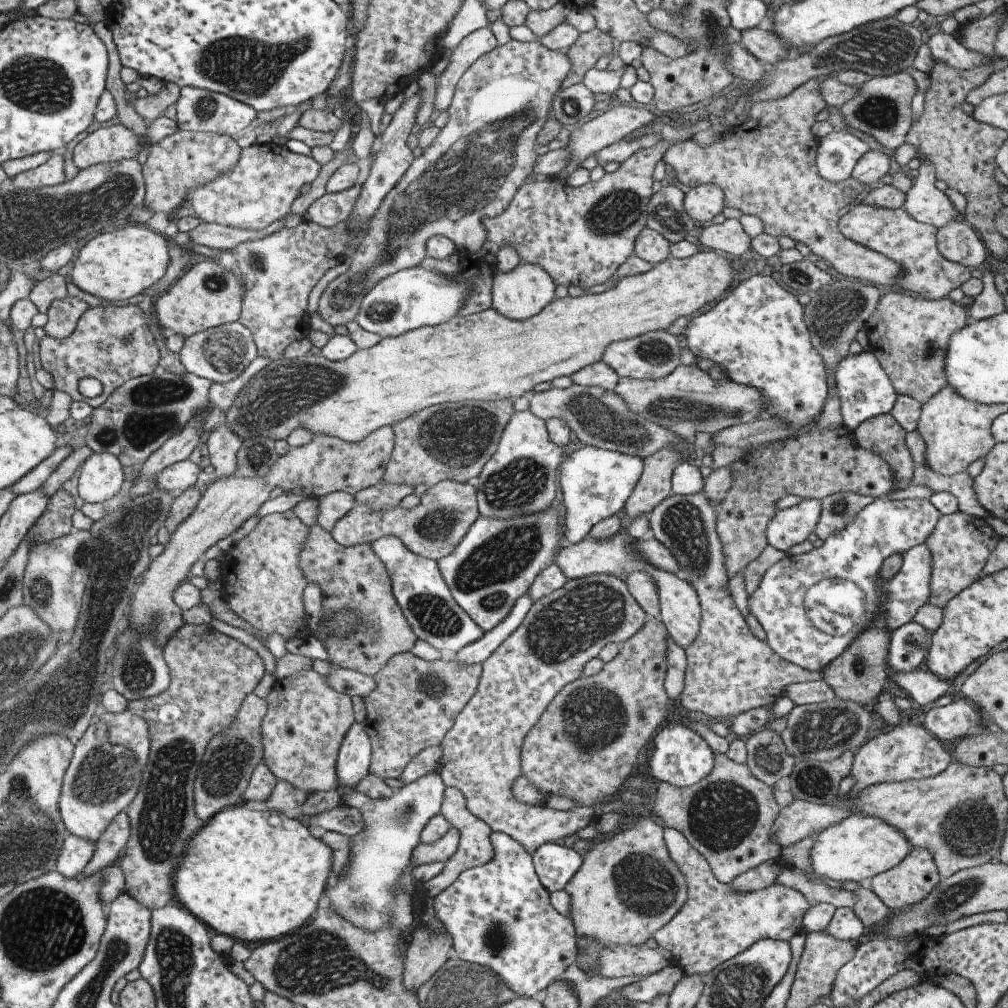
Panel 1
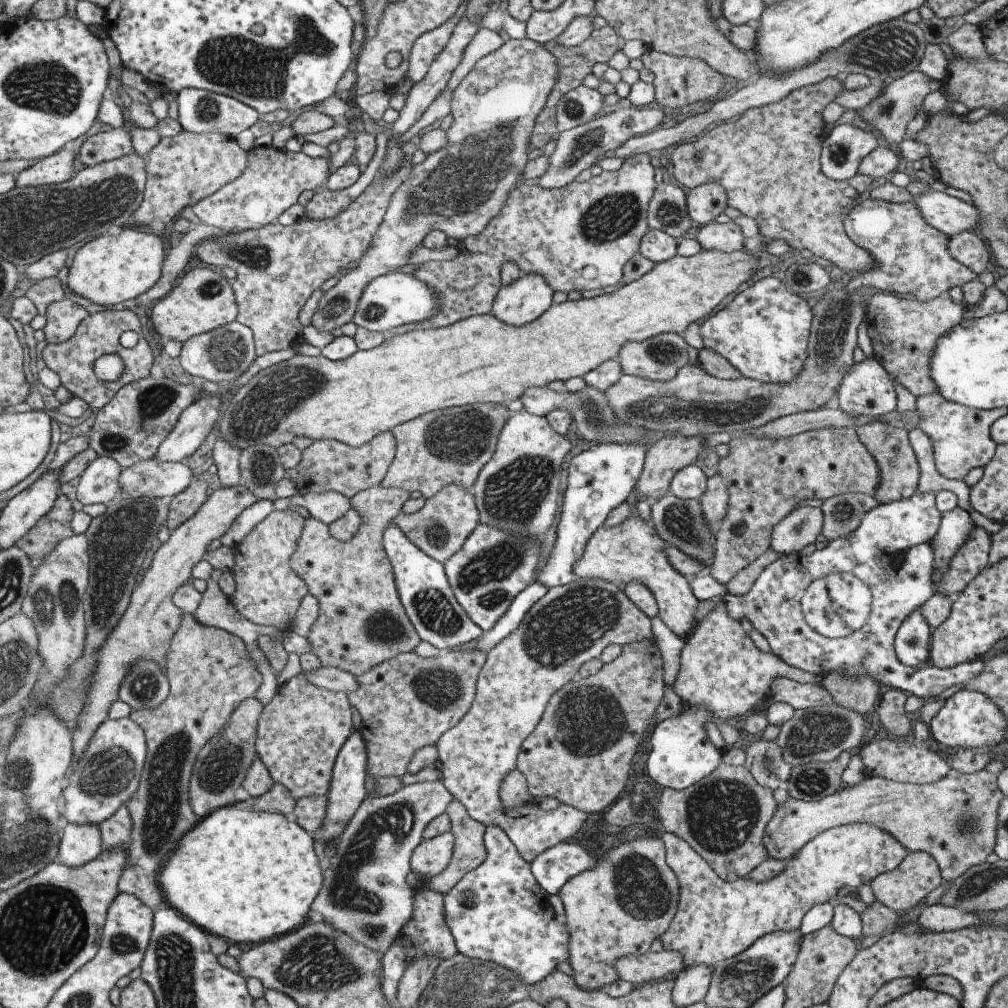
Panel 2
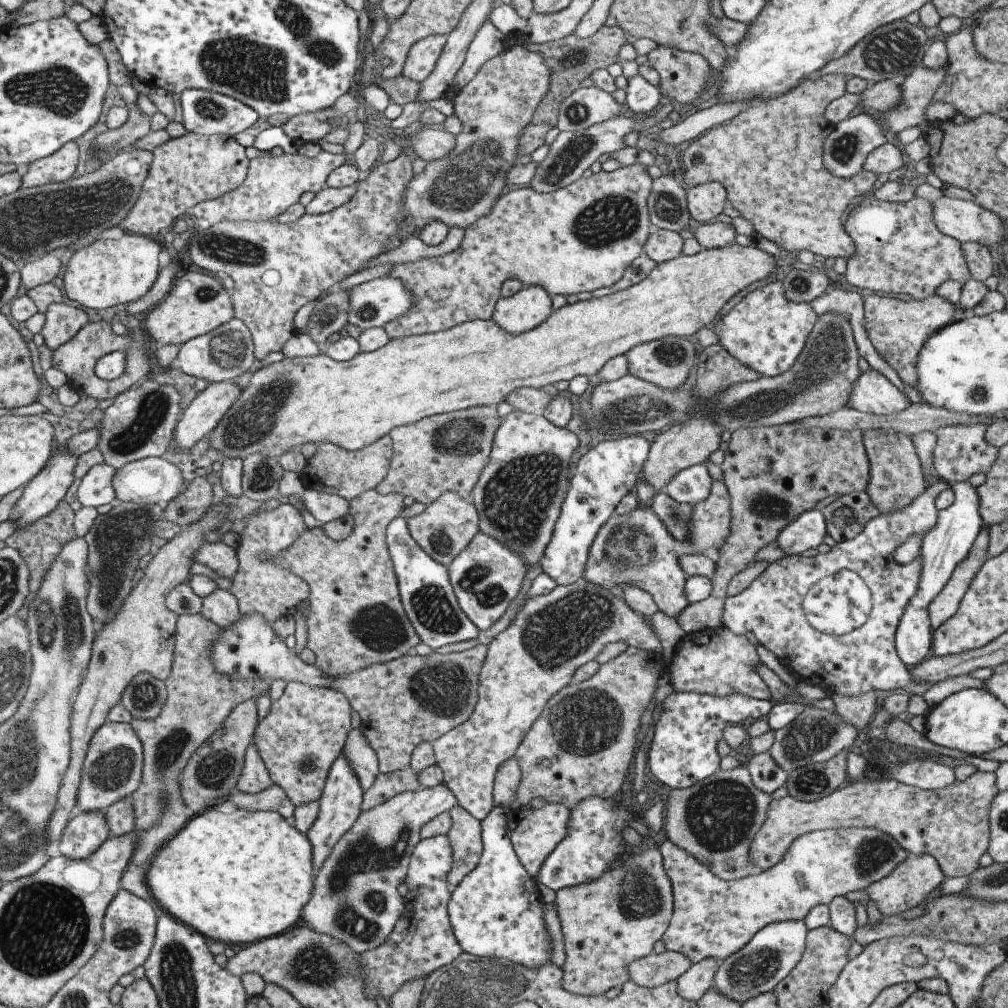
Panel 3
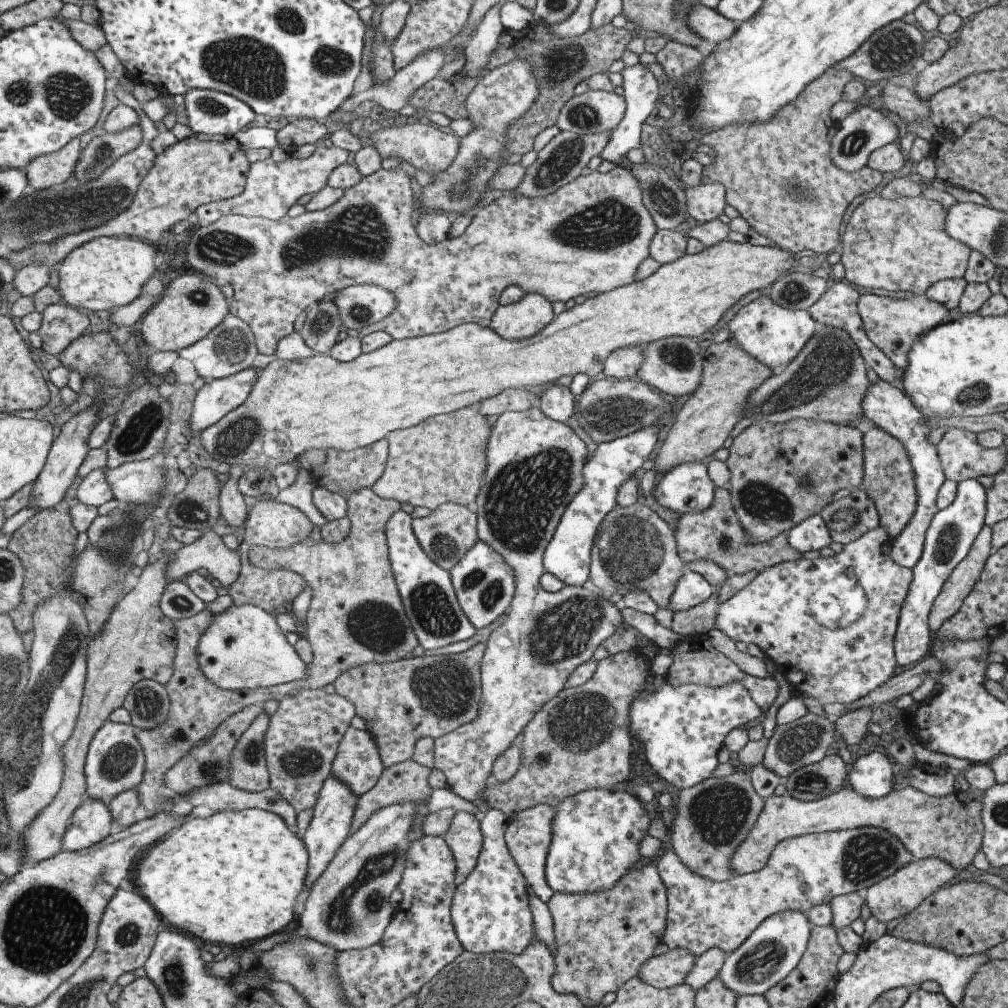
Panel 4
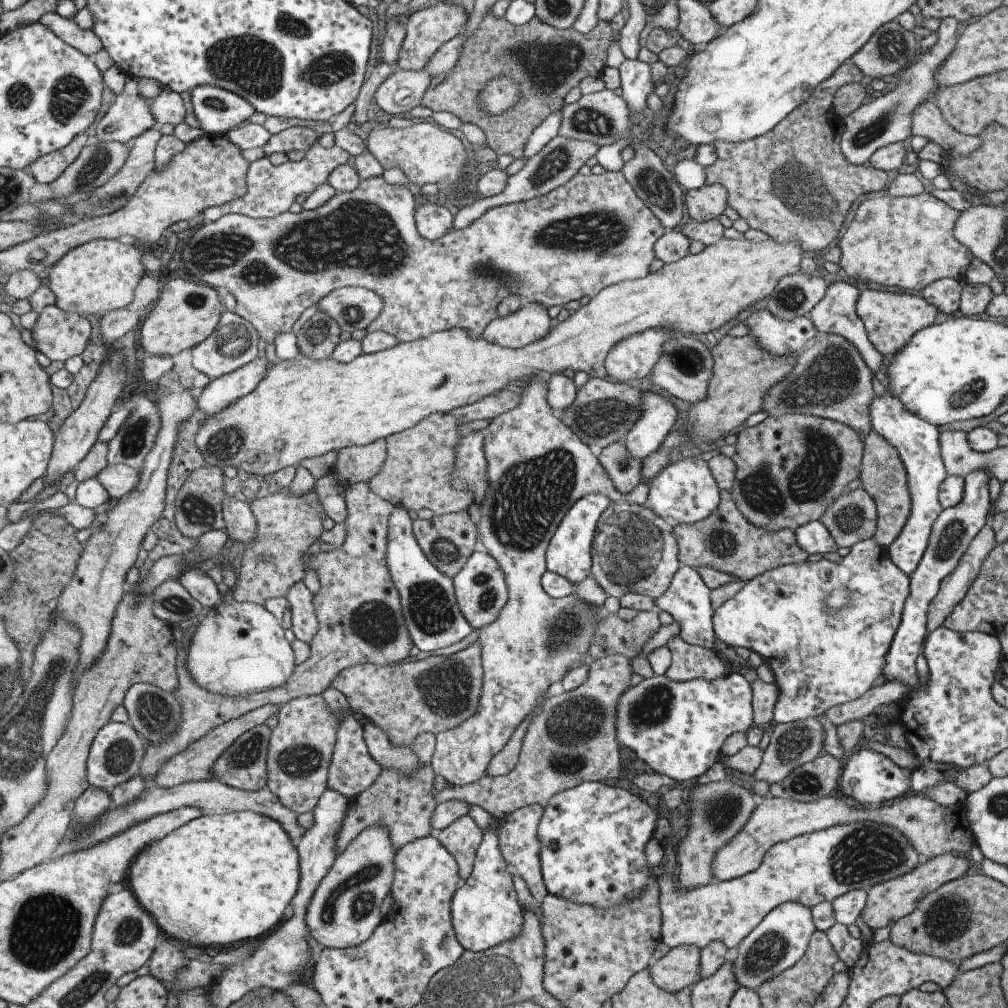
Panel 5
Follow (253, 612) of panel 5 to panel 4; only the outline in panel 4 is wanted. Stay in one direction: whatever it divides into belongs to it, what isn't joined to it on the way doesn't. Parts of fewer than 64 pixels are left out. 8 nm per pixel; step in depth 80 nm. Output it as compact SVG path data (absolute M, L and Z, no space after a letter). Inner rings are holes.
M231 604L226 611L212 614L208 627L200 634L196 644L201 674L226 691L272 687L305 677L305 664L287 643L274 617L250 604Z

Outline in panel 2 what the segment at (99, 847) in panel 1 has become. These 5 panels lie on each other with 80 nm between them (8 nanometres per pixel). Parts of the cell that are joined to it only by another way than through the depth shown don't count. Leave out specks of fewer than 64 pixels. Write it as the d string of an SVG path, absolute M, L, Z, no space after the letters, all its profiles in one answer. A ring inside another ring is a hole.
M126 804L119 807L115 813L98 824L102 850L114 849L115 847L125 846L129 840L132 829L130 814L126 809Z

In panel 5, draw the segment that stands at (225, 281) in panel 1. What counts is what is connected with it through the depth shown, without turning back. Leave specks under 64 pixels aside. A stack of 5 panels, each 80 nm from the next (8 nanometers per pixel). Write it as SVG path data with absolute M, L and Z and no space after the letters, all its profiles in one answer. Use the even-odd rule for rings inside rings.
M191 278L168 280L161 288L159 298L149 314L139 323L139 346L145 354L156 357L171 357L205 340L217 326L221 315L221 293L205 283Z

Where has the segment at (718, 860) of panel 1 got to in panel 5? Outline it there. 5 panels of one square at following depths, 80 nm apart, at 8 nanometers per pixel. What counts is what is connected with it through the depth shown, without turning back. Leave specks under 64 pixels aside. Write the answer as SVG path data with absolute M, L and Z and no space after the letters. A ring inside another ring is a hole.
M724 779L698 785L688 800L691 810L687 835L679 842L675 850L677 881L683 889L687 890L715 882L710 875L713 855L718 848L721 848L721 845L731 840L740 831L757 802L752 791L747 792L741 786L735 786L733 782Z

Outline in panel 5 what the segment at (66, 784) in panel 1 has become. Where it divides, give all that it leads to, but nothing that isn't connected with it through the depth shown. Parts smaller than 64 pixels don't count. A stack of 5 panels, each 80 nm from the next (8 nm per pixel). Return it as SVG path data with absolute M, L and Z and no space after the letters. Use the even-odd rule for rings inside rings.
M107 721L93 737L86 758L86 779L89 785L108 792L120 782L128 781L140 772L145 752L143 738L128 723Z

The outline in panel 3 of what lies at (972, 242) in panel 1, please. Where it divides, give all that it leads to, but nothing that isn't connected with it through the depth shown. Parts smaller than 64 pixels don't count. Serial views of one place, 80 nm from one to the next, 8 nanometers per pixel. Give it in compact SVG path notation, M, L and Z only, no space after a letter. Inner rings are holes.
M962 243L970 278L985 284L988 291L996 291L999 276L995 270L995 256L987 247L977 243Z

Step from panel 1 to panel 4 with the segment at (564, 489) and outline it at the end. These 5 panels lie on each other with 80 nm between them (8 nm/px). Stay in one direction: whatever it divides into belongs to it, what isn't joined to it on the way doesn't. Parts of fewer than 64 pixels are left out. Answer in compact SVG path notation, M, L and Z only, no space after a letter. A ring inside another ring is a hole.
M659 418L659 422L655 421L650 425L644 426L643 428L637 429L635 432L631 434L625 435L624 437L619 437L618 439L609 441L608 443L601 443L597 445L595 453L593 456L589 456L587 458L584 467L582 468L582 479L584 480L583 486L579 489L579 492L570 500L570 503L565 507L563 514L560 516L559 522L557 526L554 528L553 536L551 540L549 540L548 545L545 546L545 550L542 554L542 567L544 568L545 573L551 573L553 576L556 576L563 584L572 584L572 585L582 585L588 579L589 565L590 565L590 548L593 544L593 539L596 537L599 525L601 521L604 519L604 516L608 514L608 512L616 505L616 488L627 478L633 474L638 474L639 469L641 467L641 463L645 461L647 455L653 448L655 448L655 441L657 440L657 432L659 432L659 423L661 423L661 418Z

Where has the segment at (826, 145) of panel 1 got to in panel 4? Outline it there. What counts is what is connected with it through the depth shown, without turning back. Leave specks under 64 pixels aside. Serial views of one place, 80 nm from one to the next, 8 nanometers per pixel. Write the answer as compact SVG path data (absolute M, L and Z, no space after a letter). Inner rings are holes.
M870 105L857 106L857 109L853 109L843 120L838 122L837 132L830 142L832 163L838 169L848 173L864 167L871 152L887 143L893 143L897 136L901 136L901 126L898 127L896 124Z

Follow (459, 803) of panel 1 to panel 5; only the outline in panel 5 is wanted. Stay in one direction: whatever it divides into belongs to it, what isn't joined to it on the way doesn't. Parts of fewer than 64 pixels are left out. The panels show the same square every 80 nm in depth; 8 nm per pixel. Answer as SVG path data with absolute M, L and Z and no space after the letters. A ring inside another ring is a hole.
M459 817L449 826L434 832L433 837L454 858L458 868L458 878L467 880L472 864L477 858L477 850L482 839L482 830L468 817Z

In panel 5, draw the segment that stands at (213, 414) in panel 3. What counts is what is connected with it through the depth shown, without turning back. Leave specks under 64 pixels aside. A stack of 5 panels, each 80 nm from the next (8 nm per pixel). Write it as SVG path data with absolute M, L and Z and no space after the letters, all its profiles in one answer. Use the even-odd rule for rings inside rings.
M255 357L251 362L240 366L233 372L211 380L203 387L196 400L199 410L197 417L206 417L217 411L222 411L225 405L251 392L261 378L265 376L269 366L271 363L268 363L265 357Z

